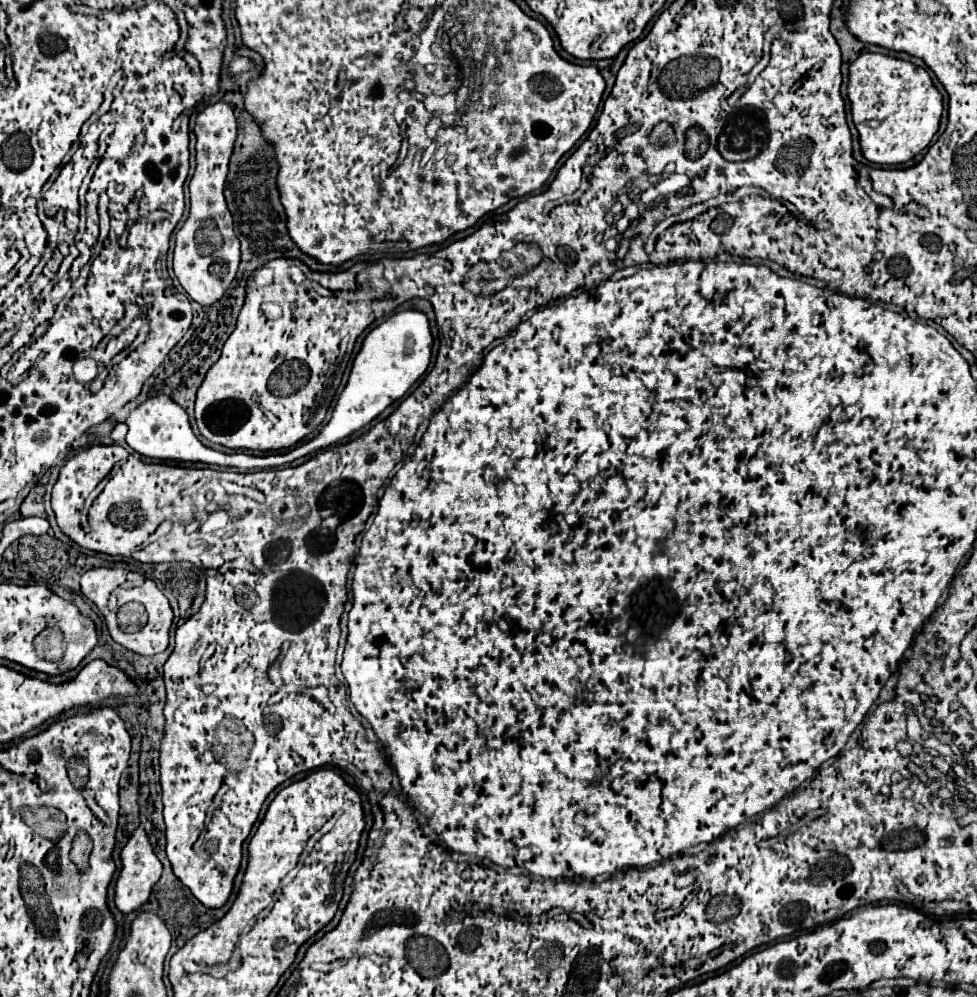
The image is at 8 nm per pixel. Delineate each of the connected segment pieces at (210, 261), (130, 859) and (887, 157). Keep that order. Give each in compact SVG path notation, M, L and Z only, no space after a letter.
M226 102L206 106L198 112L194 133L196 172L190 182L190 216L178 230L174 246L174 274L194 302L202 306L212 306L224 296L240 264L240 242L234 234L232 214L224 200L224 182L238 133L238 123L232 108Z
M138 826L134 830L134 834L130 836L128 844L122 848L122 872L116 882L116 896L114 896L116 906L126 914L138 910L142 904L148 902L150 892L152 892L154 884L160 880L160 876L162 876L162 862L154 854L154 848L152 848L144 828Z
M868 52L858 56L858 60L850 66L850 82L848 82L848 98L852 104L852 118L856 130L860 134L862 154L874 164L902 164L920 154L934 134L938 132L940 116L942 116L942 94L932 84L928 72L912 62L904 62L894 56Z

